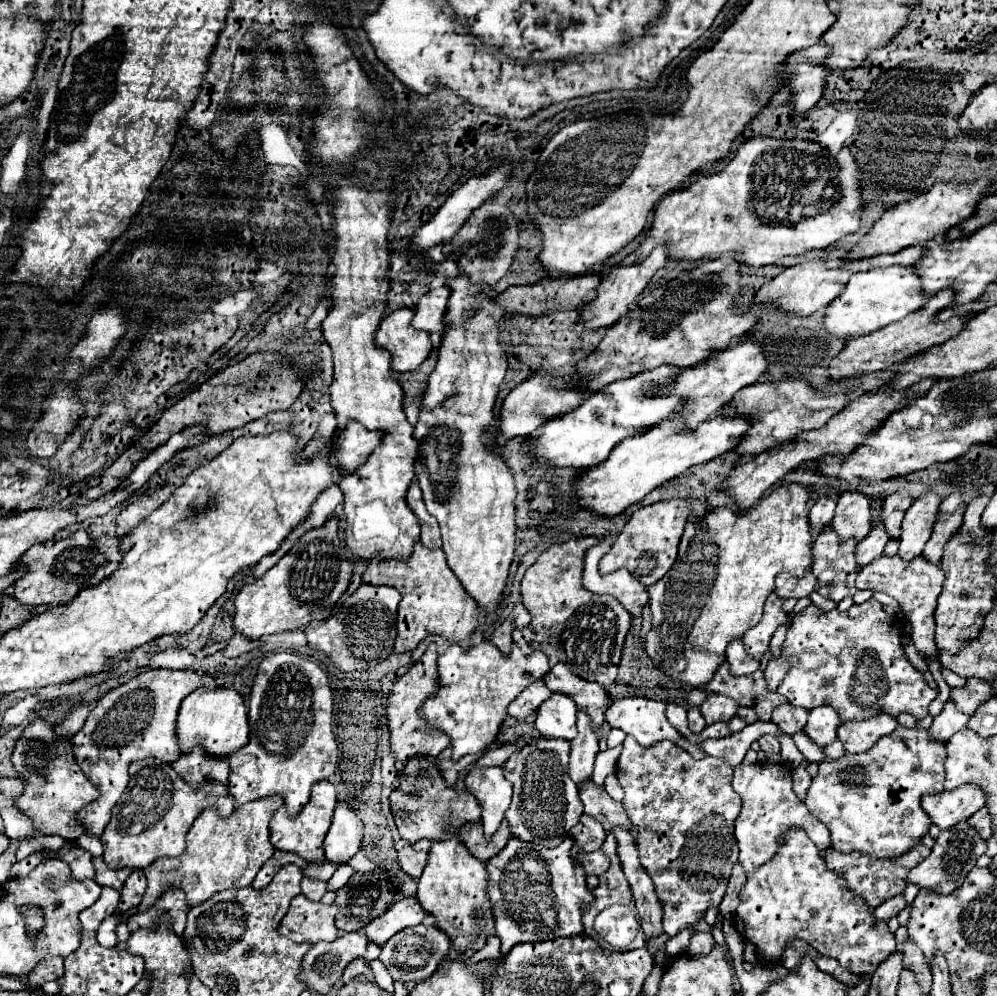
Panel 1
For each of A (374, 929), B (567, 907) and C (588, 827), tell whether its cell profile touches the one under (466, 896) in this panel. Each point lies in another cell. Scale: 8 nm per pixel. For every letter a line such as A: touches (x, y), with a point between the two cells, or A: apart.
A: touches (421, 906)
B: touches (490, 899)
C: apart

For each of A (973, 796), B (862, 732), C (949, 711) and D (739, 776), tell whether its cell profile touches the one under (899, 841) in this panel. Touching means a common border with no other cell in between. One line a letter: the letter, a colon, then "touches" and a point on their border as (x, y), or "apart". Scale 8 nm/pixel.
A: touches (924, 810)
B: touches (873, 744)
C: touches (934, 740)
D: touches (820, 822)

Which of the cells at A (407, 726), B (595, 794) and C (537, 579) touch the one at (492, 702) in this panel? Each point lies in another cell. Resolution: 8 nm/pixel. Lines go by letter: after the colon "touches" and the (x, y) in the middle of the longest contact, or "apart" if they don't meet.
A: touches (426, 699)
B: apart
C: touches (531, 651)

